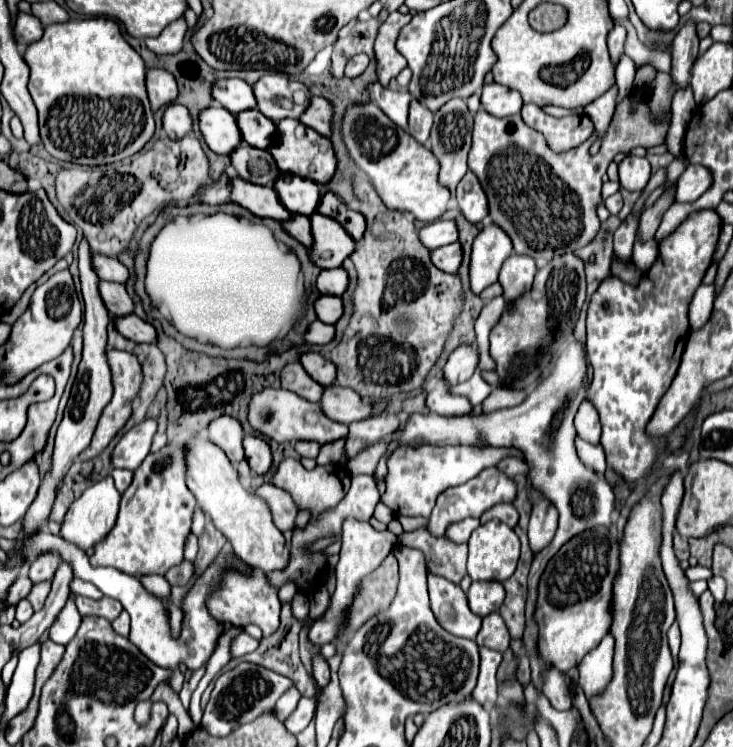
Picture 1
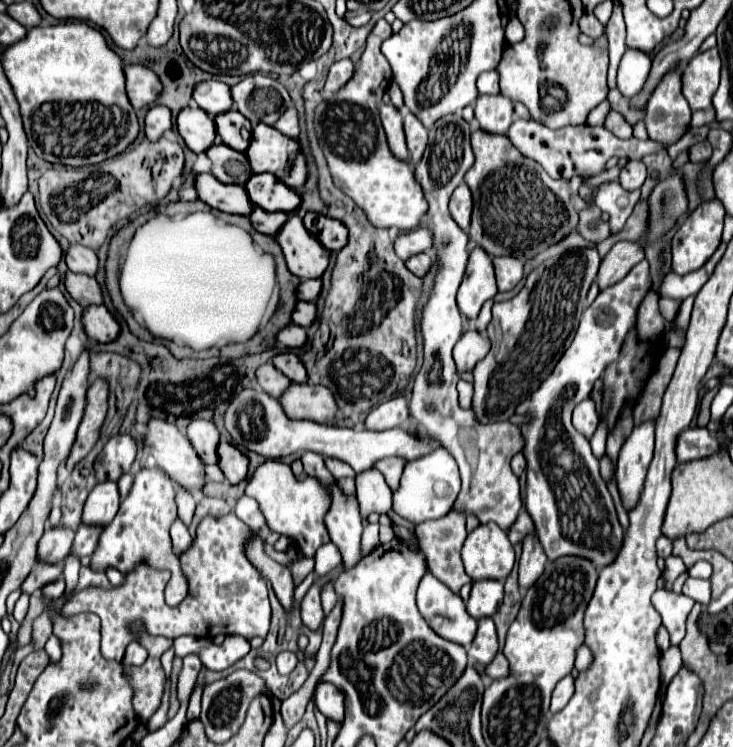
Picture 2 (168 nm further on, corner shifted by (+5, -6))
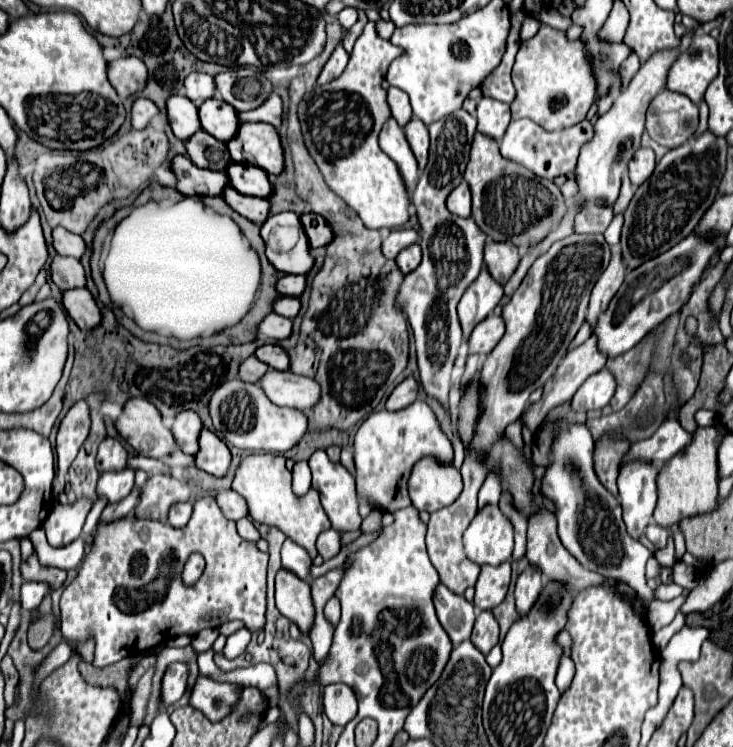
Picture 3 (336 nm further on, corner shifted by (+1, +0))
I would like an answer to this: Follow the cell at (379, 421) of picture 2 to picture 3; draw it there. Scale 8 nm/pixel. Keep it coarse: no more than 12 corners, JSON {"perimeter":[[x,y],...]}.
{"perimeter":[[409,376],[391,392],[387,410],[415,402],[417,382]]}

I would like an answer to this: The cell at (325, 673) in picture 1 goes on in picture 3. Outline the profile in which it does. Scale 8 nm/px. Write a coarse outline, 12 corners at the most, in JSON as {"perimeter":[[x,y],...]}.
{"perimeter":[[329,684],[323,708],[333,724],[345,726],[357,714],[347,684]]}

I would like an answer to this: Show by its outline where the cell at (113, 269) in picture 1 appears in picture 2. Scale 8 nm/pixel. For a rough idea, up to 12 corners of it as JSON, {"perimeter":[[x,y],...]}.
{"perimeter":[[71,246],[65,262],[77,274],[97,276],[97,254]]}

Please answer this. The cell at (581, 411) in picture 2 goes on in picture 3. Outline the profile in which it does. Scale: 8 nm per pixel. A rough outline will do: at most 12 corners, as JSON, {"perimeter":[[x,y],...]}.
{"perimeter":[[607,368],[575,392],[575,412],[601,410],[617,388]]}

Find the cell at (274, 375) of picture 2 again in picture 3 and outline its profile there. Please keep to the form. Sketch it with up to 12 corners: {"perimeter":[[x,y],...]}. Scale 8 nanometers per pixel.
{"perimeter":[[249,356],[239,364],[243,382],[257,382],[267,364]]}

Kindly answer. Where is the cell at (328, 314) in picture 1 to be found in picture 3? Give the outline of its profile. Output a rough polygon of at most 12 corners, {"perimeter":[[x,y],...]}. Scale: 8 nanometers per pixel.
{"perimeter":[[279,296],[273,312],[295,318],[301,304],[293,296]]}

